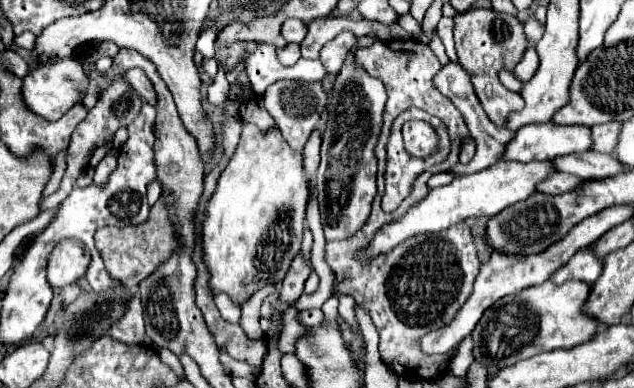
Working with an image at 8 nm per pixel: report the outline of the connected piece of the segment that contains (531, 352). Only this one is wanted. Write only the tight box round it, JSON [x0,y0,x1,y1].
[471,280,601,372]

